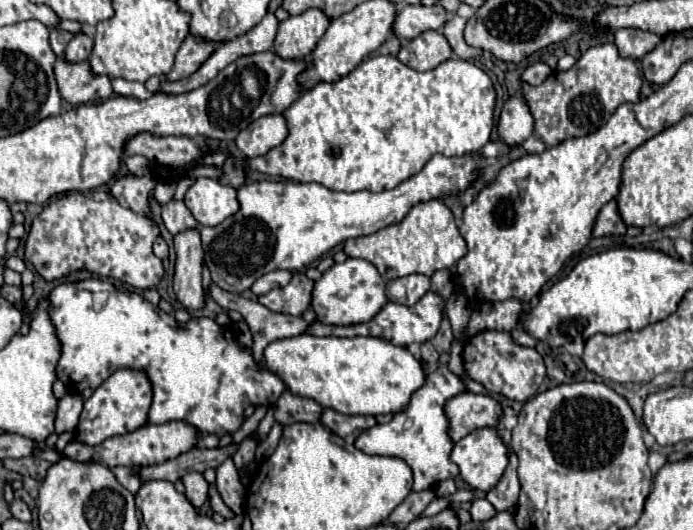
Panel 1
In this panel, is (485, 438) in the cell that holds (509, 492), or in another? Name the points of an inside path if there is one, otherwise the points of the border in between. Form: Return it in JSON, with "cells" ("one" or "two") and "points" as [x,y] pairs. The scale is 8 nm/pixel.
{"cells":"two","points":[[486,493],[490,489],[496,488],[500,479],[504,476],[511,452]]}

